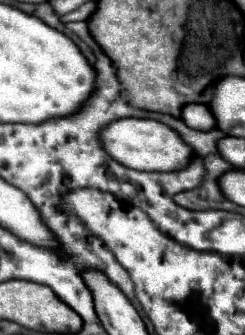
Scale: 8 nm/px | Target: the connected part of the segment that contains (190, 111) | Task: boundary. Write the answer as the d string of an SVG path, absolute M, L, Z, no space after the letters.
M188 104L182 110L182 118L190 128L196 130L212 130L216 126L216 118L212 116L210 106L206 104Z

